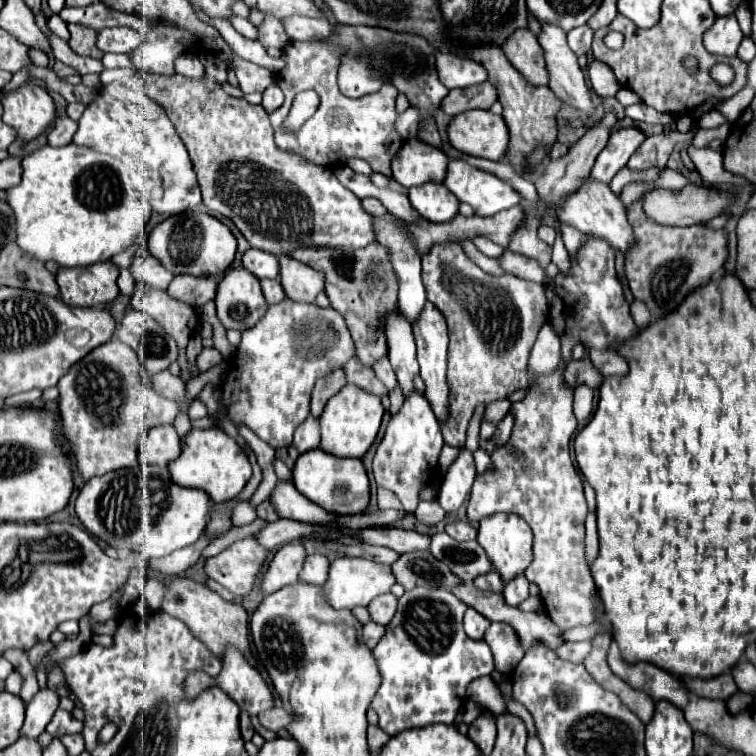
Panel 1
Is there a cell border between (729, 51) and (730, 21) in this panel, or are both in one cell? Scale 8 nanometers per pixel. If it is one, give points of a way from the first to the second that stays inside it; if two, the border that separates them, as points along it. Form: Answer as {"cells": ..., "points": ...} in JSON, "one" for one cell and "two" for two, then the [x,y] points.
{"cells":"one","points":[[734,44]]}

